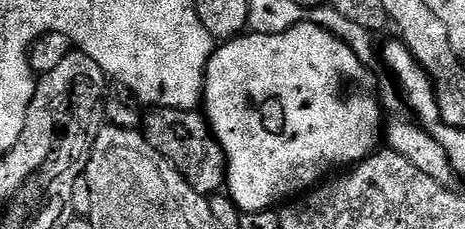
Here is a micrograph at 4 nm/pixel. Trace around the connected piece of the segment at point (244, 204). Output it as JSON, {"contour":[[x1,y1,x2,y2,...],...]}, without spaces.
{"contour":[[307,21,298,23,294,27,288,28,286,32,275,35,243,33,236,39,215,46,214,56,206,66,206,85,202,89,202,103,204,104,206,122,210,124,214,138,222,147,223,153,226,154,225,190,232,202,238,207,239,212,268,211,277,208,283,201,289,200,291,197,301,196,315,185,321,184,331,173,349,169,354,164,361,163,362,160,374,154,380,143,380,132,384,127,384,118,382,119,382,111,378,108,378,99,374,96,374,83,370,80,369,73,366,72,366,66,363,59,356,53,352,53,352,49,343,39,338,39,332,33,328,33,314,23]]}

